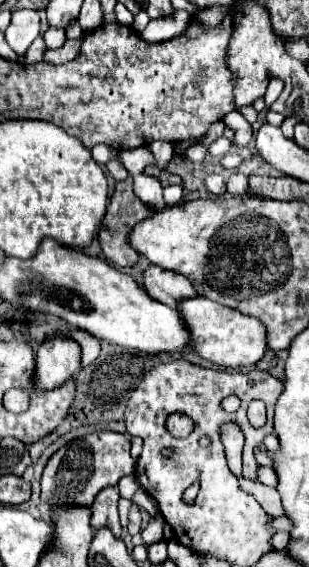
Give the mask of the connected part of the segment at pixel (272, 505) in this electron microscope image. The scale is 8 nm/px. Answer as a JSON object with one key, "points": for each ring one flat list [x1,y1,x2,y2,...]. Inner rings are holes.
{"points":[[241,478,241,490,255,496,255,500,263,506,263,510,277,518,283,514,283,508,281,508,281,500,279,500,279,494,275,488,265,488,265,484,261,482,255,482,255,480,247,480,247,478]]}

